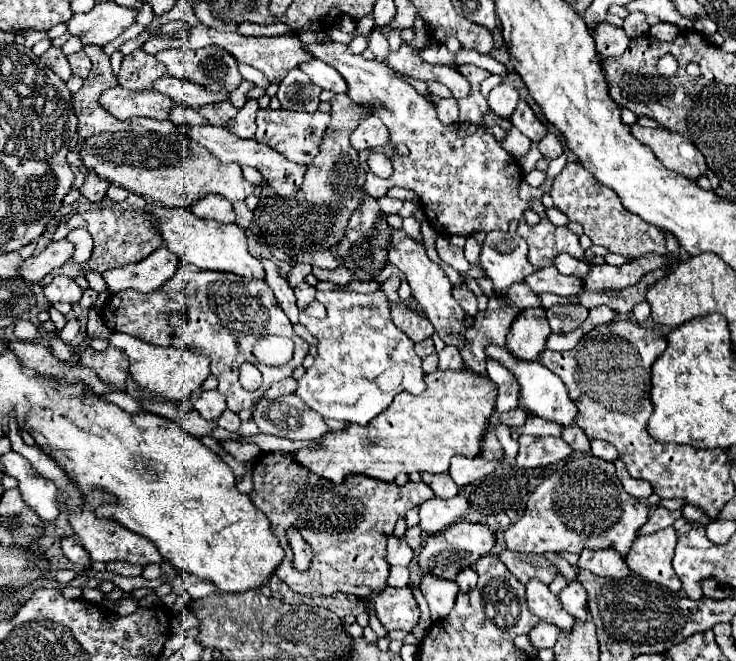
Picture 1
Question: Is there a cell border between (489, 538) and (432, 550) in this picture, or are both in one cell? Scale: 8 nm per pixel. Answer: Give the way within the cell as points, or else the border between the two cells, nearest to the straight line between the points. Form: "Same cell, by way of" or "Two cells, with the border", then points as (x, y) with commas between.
Same cell, by way of (475, 540)

